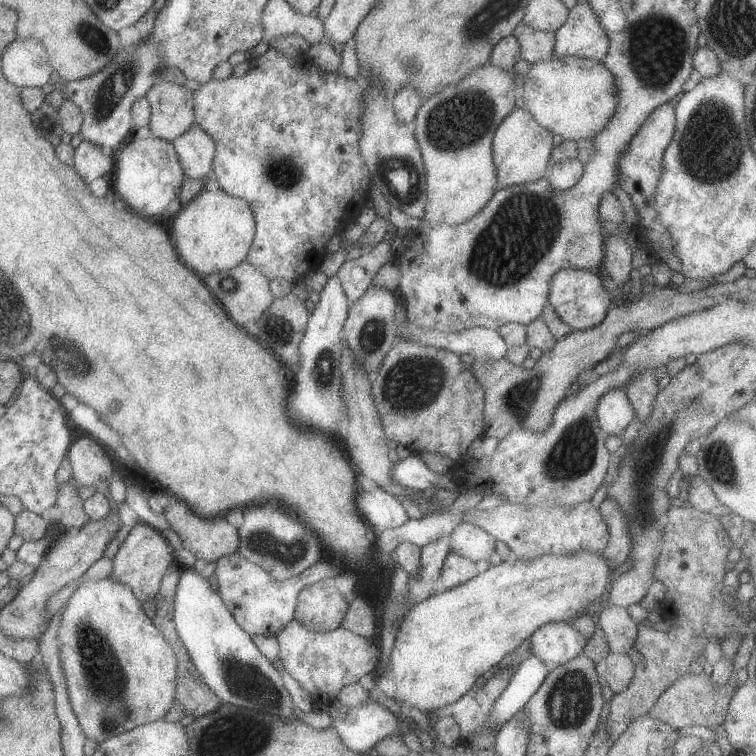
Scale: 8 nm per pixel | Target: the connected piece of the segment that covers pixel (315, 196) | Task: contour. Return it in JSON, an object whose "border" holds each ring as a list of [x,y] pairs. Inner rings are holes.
{"border":[[[270,47],[264,54],[259,55],[257,60],[251,63],[249,71],[243,76],[230,75],[225,80],[210,80],[206,84],[201,84],[198,90],[194,91],[194,110],[195,123],[206,130],[206,134],[215,142],[215,157],[213,164],[213,173],[220,183],[221,189],[242,198],[250,204],[250,208],[254,210],[254,218],[256,218],[256,234],[254,234],[254,242],[252,248],[246,256],[246,261],[252,266],[256,266],[268,280],[283,279],[286,283],[298,283],[304,280],[309,264],[322,262],[326,256],[326,244],[328,240],[336,233],[343,232],[348,226],[355,223],[356,216],[364,202],[370,196],[370,186],[372,179],[368,166],[364,164],[364,159],[360,154],[360,132],[362,132],[362,122],[360,116],[364,112],[364,85],[360,80],[347,78],[340,72],[332,72],[331,70],[322,70],[314,60],[308,55],[299,55],[298,57],[288,57],[281,51]]]}

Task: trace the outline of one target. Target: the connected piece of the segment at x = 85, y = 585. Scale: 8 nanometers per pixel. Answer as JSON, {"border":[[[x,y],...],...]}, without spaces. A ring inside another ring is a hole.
{"border":[[[109,576],[102,580],[83,578],[68,598],[60,620],[60,658],[70,704],[86,738],[100,744],[140,725],[162,720],[174,706],[178,660],[170,643],[150,620],[134,592]]]}

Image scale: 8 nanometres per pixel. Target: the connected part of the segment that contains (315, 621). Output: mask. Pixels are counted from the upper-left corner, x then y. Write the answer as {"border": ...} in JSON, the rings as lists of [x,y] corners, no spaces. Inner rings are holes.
{"border":[[[325,578],[304,587],[298,595],[297,608],[294,619],[298,620],[312,632],[330,632],[342,627],[342,620],[350,608],[344,594],[338,590],[337,579]]]}

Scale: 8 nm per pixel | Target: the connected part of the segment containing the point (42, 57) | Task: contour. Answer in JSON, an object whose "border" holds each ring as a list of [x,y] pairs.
{"border":[[[19,37],[8,44],[2,56],[2,70],[12,84],[22,88],[42,88],[50,82],[50,76],[54,72],[42,42]]]}

